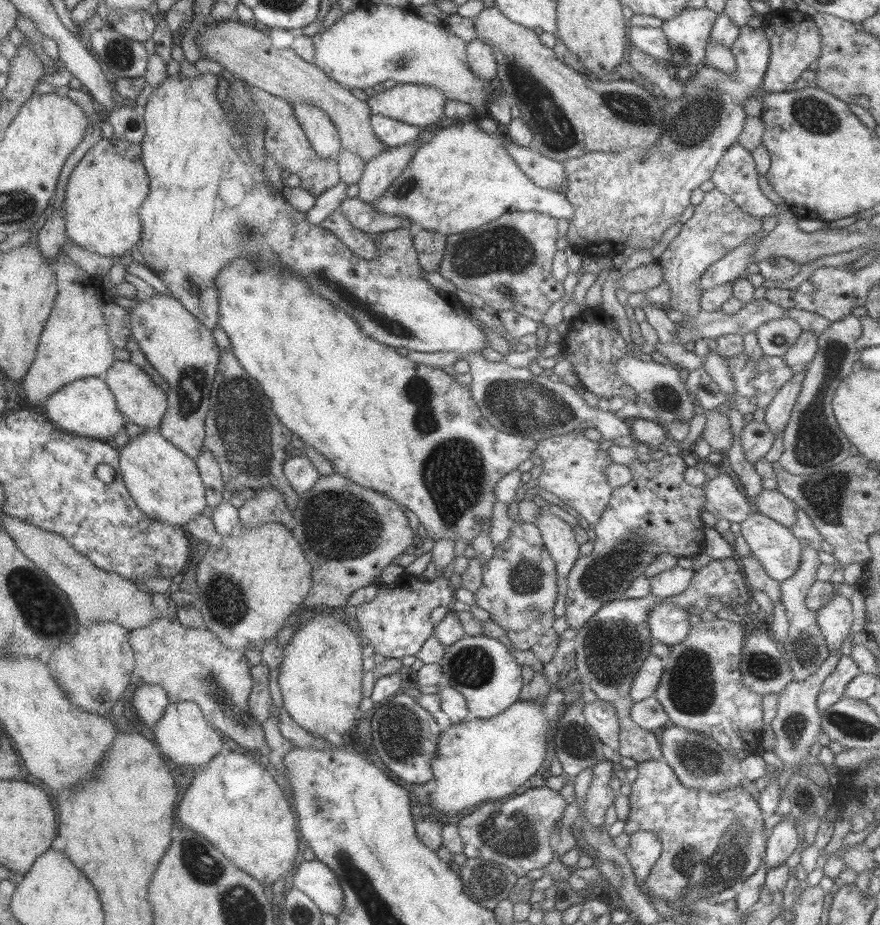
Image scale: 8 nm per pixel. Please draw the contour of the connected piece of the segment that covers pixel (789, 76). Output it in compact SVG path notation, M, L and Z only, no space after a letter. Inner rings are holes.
M785 8L777 12L769 12L761 16L766 37L770 41L770 60L768 69L761 83L761 88L770 93L778 93L791 89L794 82L801 78L802 72L818 60L822 52L822 38L812 17L797 10L788 11Z

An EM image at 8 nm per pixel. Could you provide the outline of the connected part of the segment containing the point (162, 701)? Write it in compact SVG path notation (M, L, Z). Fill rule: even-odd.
M156 684L136 687L132 697L133 714L148 728L154 728L170 704L166 691Z

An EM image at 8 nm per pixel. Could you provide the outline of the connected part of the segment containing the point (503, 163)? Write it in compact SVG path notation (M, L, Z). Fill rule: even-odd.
M476 122L440 128L429 136L422 148L410 159L406 169L396 177L387 191L372 204L376 211L386 215L406 217L418 223L423 230L446 236L468 232L497 220L504 213L534 211L558 220L572 221L574 207L563 190L538 188L506 152L502 133L488 134Z

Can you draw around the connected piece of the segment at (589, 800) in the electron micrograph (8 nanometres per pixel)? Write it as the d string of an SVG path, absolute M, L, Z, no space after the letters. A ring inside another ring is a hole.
M604 759L592 767L592 781L586 793L586 801L582 805L584 818L594 827L604 825L606 810L614 804L616 793L610 788L610 779L614 762Z

